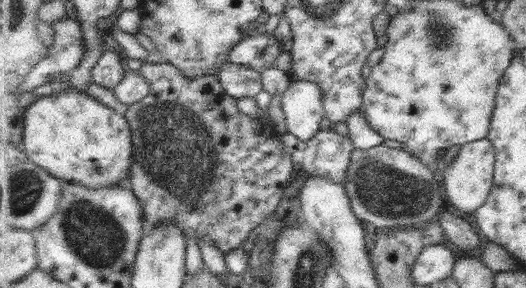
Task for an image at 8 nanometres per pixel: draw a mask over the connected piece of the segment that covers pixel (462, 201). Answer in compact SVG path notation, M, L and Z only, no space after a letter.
M483 138L460 147L457 156L447 164L447 168L441 172L441 183L445 193L446 204L451 204L457 209L474 213L475 210L486 204L487 197L493 191L493 161L495 151L493 151L493 142Z

